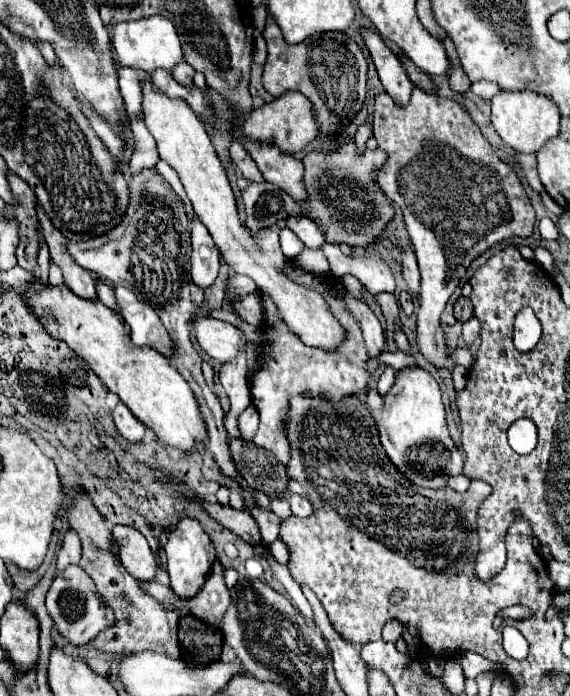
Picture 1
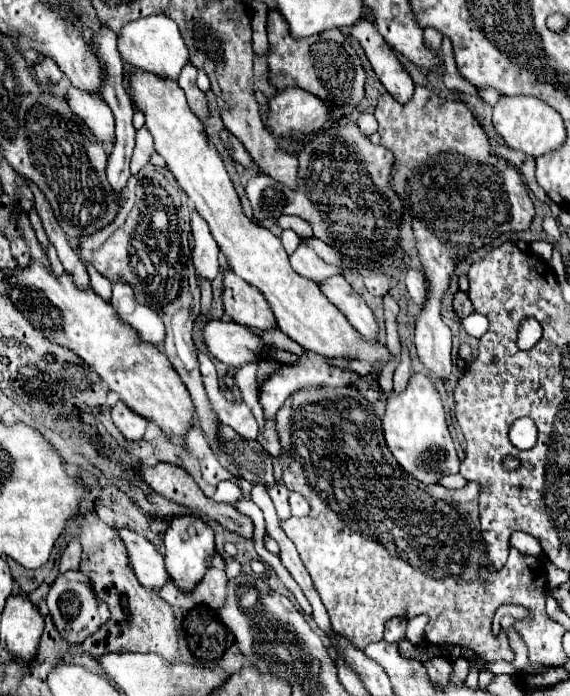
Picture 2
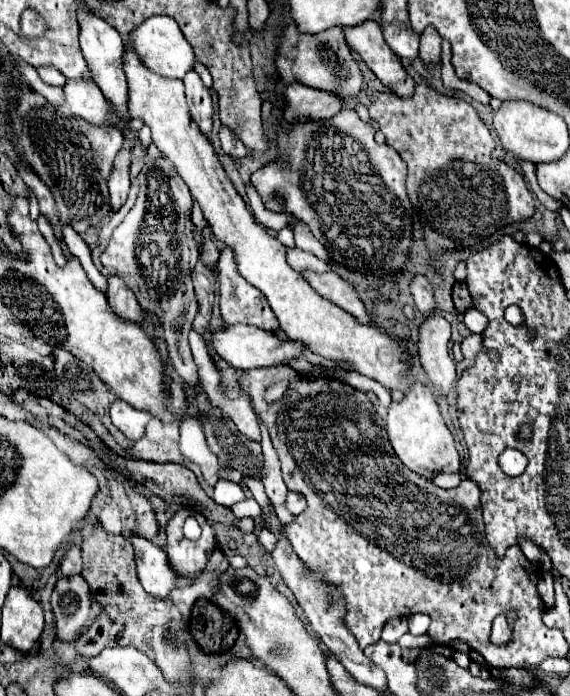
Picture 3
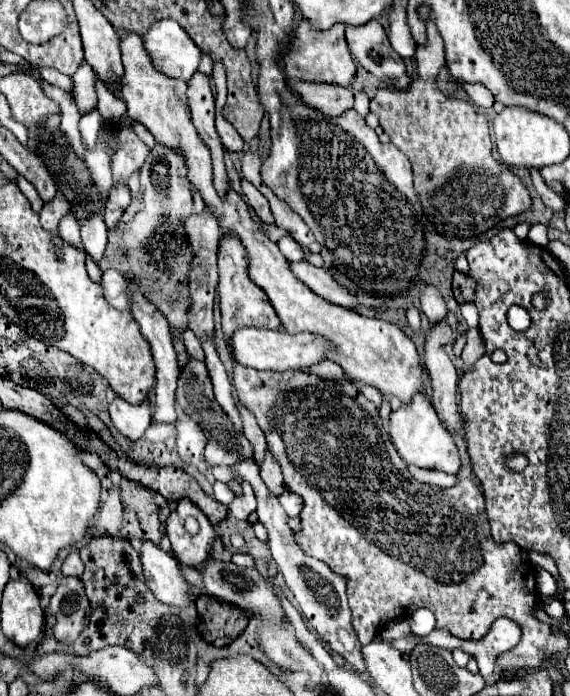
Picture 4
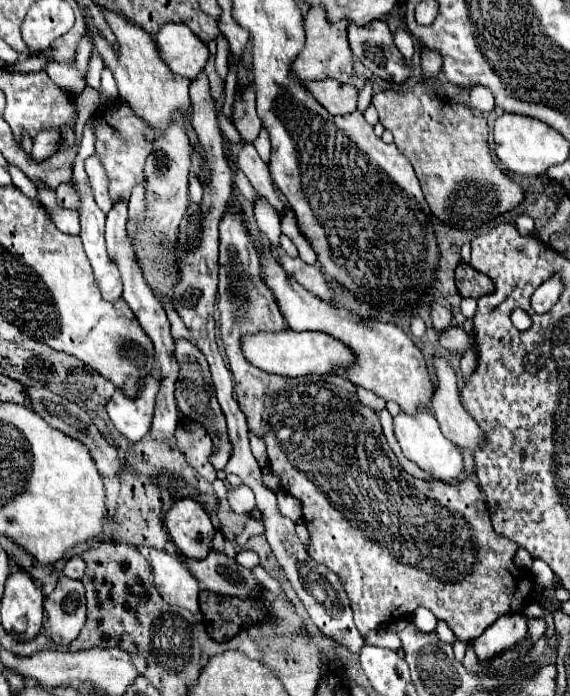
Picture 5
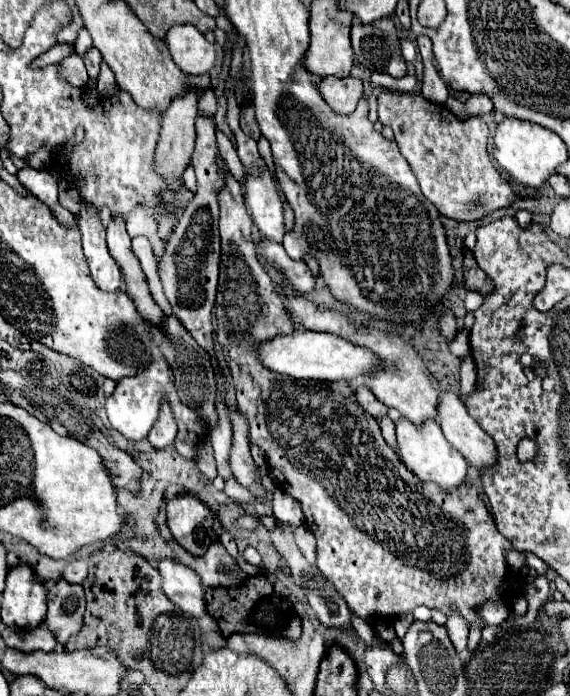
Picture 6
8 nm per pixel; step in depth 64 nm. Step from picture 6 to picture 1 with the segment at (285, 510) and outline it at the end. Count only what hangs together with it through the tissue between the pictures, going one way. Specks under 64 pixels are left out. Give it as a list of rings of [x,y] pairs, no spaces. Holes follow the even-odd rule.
[[[290,494],[290,506],[292,506],[292,514],[306,518],[312,514],[312,504],[308,502],[308,498],[302,498],[300,494]]]

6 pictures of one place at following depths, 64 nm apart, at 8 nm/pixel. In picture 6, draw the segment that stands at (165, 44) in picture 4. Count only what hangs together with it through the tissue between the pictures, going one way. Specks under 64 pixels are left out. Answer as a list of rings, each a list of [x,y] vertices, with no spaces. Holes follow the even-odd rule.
[[[174,26],[166,34],[172,60],[184,74],[206,74],[216,68],[218,52],[194,26]]]

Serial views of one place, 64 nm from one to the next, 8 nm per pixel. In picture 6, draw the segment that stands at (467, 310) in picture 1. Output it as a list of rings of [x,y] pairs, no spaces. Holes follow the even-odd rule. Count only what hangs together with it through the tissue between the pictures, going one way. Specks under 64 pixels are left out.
[[[466,250],[466,254],[464,254],[464,286],[468,290],[476,290],[482,294],[492,290],[488,276],[476,266],[476,258],[472,256],[472,250]]]

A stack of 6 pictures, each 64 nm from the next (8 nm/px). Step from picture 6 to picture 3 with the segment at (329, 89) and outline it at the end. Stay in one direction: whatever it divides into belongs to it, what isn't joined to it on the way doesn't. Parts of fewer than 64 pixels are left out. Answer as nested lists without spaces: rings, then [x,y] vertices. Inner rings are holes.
[[[300,82],[288,84],[282,96],[286,100],[286,108],[284,108],[286,122],[294,122],[298,118],[328,120],[344,108],[344,100],[338,94],[328,94],[326,90],[310,88]]]

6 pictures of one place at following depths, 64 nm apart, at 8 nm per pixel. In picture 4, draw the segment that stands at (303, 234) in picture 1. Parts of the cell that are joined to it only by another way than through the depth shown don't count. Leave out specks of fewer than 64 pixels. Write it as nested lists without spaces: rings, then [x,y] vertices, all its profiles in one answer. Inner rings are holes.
[[[244,178],[240,180],[240,188],[242,188],[242,194],[244,194],[246,202],[256,210],[256,214],[258,214],[264,222],[274,222],[274,216],[272,216],[272,212],[270,212],[268,200],[266,200],[250,182],[246,182]]]

